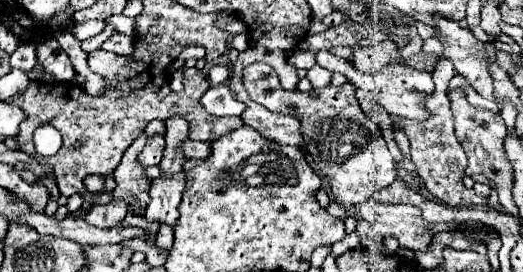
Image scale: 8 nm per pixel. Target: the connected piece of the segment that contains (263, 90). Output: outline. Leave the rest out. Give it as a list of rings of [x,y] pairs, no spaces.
[[[254,63],[244,69],[244,87],[252,101],[268,107],[274,113],[290,113],[300,117],[300,131],[308,143],[308,153],[312,155],[318,169],[326,175],[330,197],[342,205],[358,205],[370,199],[376,191],[386,189],[396,179],[394,159],[386,147],[382,131],[372,123],[356,99],[356,85],[328,85],[322,89],[302,91],[284,91],[276,73],[264,65]]]

